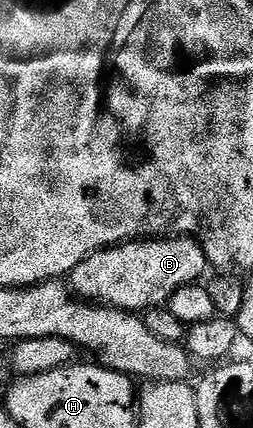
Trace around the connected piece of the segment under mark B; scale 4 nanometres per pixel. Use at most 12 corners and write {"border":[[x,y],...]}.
{"border":[[189,236],[127,240],[68,276],[79,299],[165,307],[208,270]]}

